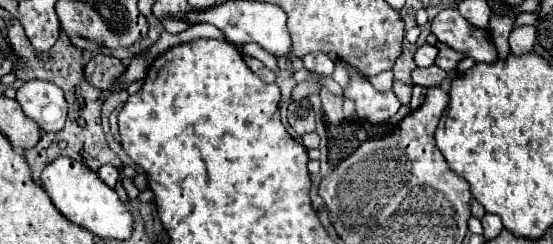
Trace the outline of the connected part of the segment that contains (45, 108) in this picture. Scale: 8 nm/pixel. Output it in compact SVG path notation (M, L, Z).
M27 81L17 89L17 101L23 113L37 121L43 131L61 131L67 119L67 101L63 91L49 81Z

